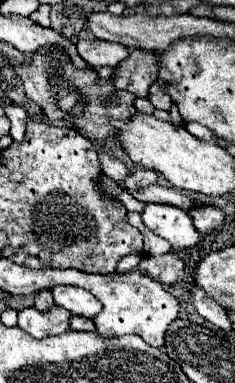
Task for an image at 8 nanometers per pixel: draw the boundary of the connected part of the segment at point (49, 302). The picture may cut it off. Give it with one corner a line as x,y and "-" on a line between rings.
40,291
36,293
36,309
40,309
40,313
48,313
48,309
52,309
54,305
54,299
52,299
52,293
50,291

